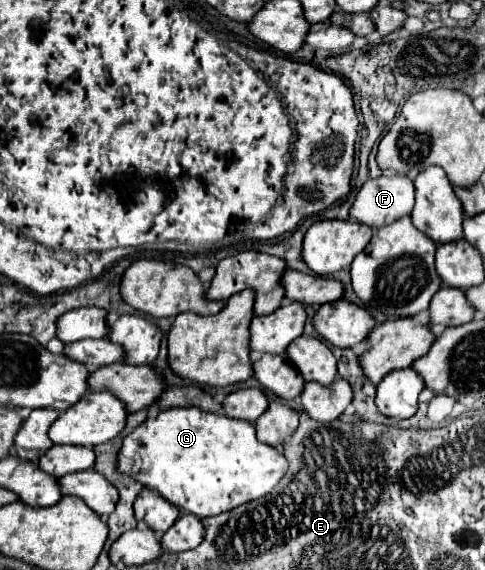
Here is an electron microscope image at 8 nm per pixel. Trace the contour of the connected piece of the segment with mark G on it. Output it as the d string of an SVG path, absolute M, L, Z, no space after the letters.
M169 408L159 412L155 418L147 418L123 440L123 446L117 454L119 472L133 476L133 480L139 480L143 486L155 490L179 510L185 510L199 518L217 516L221 512L233 510L243 502L269 494L285 474L285 466L287 462L281 450L257 440L253 422L233 420L225 414L203 412L199 408Z

